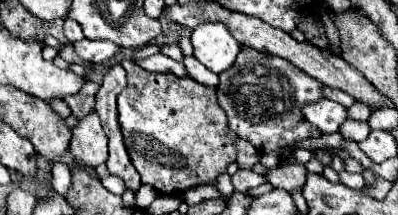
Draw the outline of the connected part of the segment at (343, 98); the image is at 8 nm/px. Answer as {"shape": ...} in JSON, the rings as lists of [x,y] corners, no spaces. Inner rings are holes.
{"shape":[[[323,86],[323,98],[329,98],[329,100],[333,100],[333,102],[339,102],[339,104],[343,104],[343,106],[351,106],[355,100],[353,100],[353,96],[349,96],[347,92],[341,92],[341,90],[337,90],[337,88],[327,88],[327,86]]]}

